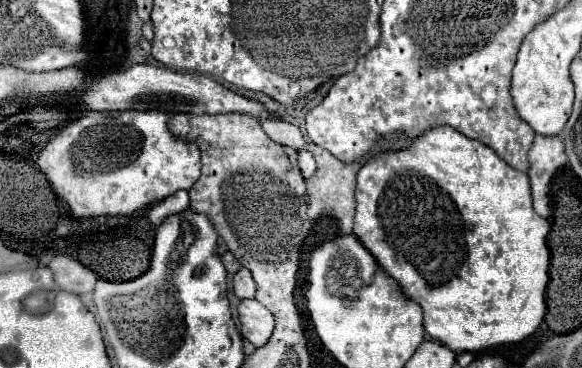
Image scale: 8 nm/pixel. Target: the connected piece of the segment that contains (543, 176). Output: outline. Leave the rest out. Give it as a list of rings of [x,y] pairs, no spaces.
[[[536,135],[534,143],[528,153],[530,169],[530,187],[532,187],[532,199],[534,199],[534,211],[542,217],[550,217],[550,199],[548,199],[548,185],[552,175],[566,165],[566,153],[564,143],[558,135]]]

